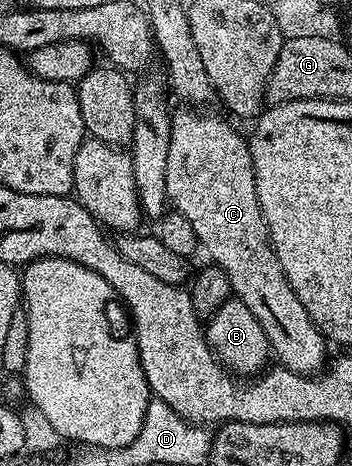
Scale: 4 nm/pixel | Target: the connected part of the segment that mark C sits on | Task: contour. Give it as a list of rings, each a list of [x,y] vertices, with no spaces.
[[[180,108],[184,110],[176,110],[172,116],[172,131],[170,132],[170,156],[166,160],[166,192],[168,193],[168,201],[171,209],[175,213],[186,216],[186,220],[190,220],[190,225],[194,227],[197,243],[209,254],[211,261],[218,268],[222,268],[226,272],[226,276],[232,285],[232,293],[235,297],[242,300],[242,304],[246,304],[246,308],[250,308],[250,312],[254,312],[254,320],[258,320],[258,324],[262,324],[262,328],[268,337],[268,345],[271,353],[274,355],[283,369],[294,372],[295,374],[307,374],[316,376],[325,369],[326,359],[329,357],[329,343],[326,341],[324,333],[321,332],[314,324],[314,320],[306,312],[306,308],[302,308],[302,300],[298,300],[298,296],[294,292],[294,288],[290,288],[290,284],[286,280],[286,272],[282,272],[282,264],[278,260],[276,250],[272,246],[271,240],[268,238],[268,229],[264,223],[262,216],[262,208],[258,204],[258,192],[256,191],[256,181],[254,180],[254,168],[252,167],[252,153],[248,147],[249,139],[244,138],[227,122],[227,117],[219,118],[216,114],[199,114],[196,108]]]

